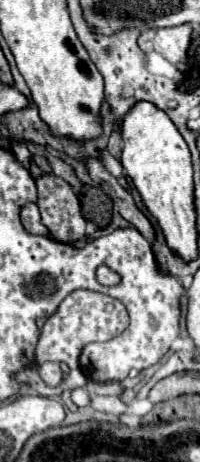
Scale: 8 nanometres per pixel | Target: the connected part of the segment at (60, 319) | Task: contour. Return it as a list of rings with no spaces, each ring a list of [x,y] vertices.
[[[78,289],[70,293],[62,301],[58,311],[44,323],[40,341],[36,345],[36,365],[42,365],[46,361],[56,361],[56,363],[64,361],[70,369],[76,369],[80,351],[86,343],[108,341],[120,335],[126,327],[128,327],[128,311],[118,299],[112,299],[104,293]]]

